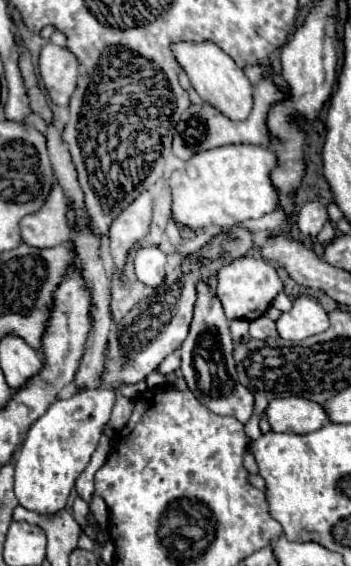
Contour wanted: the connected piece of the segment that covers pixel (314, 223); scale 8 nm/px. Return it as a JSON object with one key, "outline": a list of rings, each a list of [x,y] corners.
{"outline":[[[321,200],[315,202],[307,202],[297,216],[297,226],[305,236],[315,238],[319,234],[319,230],[325,226],[325,222],[329,220],[327,216],[327,204]]]}

